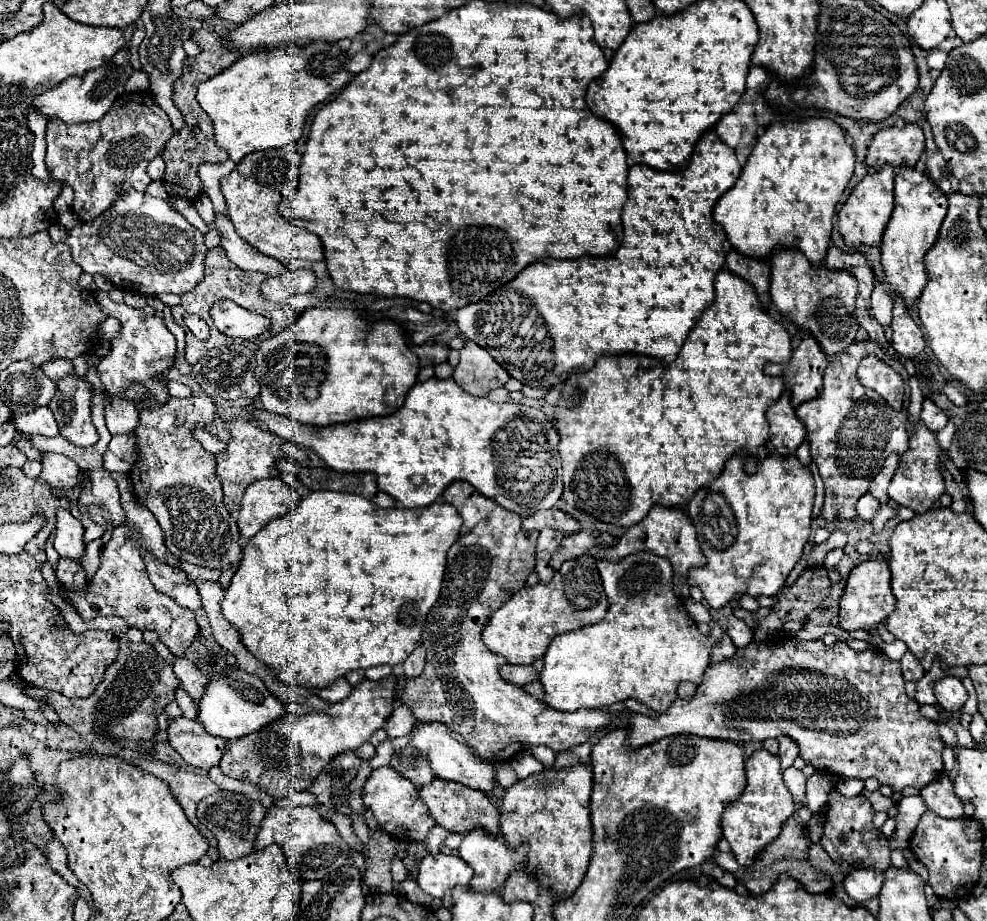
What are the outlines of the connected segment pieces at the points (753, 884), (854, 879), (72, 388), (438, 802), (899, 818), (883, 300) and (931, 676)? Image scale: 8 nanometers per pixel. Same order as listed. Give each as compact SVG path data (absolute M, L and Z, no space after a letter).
M789 818L789 820L783 824L781 834L779 834L773 842L769 842L769 844L757 854L753 866L749 866L749 868L739 866L737 860L735 860L735 856L733 856L733 852L719 852L719 850L715 850L715 854L711 856L711 860L713 860L717 866L721 866L723 870L731 872L731 874L733 874L741 884L745 884L747 890L753 892L753 894L765 892L771 884L777 882L779 874L783 874L783 872L787 872L791 878L803 882L809 892L817 892L817 894L819 894L819 892L829 892L829 890L831 890L831 878L825 876L825 874L821 874L821 872L817 872L817 870L813 870L813 866L811 866L809 860L807 860L809 846L811 846L811 844L809 844L809 838L805 836L805 828L803 828L797 820Z
M853 868L843 880L845 892L857 902L863 904L865 900L879 894L881 886L885 882L885 872L875 868Z
M71 376L57 380L55 384L59 390L49 408L59 424L59 434L79 448L95 446L99 442L99 434L91 422L91 384Z
M435 778L431 784L421 786L419 796L431 810L435 822L439 822L439 826L449 828L451 832L465 832L465 830L475 830L475 828L485 828L491 834L499 832L499 810L495 808L491 798L487 798L487 794L479 790L467 788L459 782Z
M909 796L909 798L901 798L897 802L897 816L895 816L895 832L893 836L887 838L889 848L893 850L905 850L909 844L911 834L915 832L915 826L919 822L919 818L923 816L923 812L927 812L927 804L923 802L921 796Z
M875 282L873 296L871 296L871 312L881 326L891 322L891 308L893 308L893 300L891 300L891 294L885 290L885 284Z
M939 658L933 662L931 670L925 672L925 676L917 682L917 692L915 692L915 700L919 704L935 704L935 696L933 696L933 686L939 678L943 676L953 676L957 674L957 668L943 668L943 662L939 662Z

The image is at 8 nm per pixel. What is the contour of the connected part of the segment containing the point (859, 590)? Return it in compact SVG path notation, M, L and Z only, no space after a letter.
M881 556L855 566L845 582L845 592L839 602L837 626L841 626L847 632L853 632L853 630L873 630L879 624L883 624L895 610L895 596L891 592L889 580L891 580L889 564Z

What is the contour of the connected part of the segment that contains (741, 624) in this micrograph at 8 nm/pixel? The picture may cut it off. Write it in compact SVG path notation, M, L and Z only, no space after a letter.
M729 616L729 620L727 620L727 634L731 636L731 640L733 640L733 644L737 648L745 648L751 642L751 638L753 638L751 628L745 624L745 620L741 620L737 616Z

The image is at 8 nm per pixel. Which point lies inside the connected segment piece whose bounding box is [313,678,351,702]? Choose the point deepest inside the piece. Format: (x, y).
(337, 691)

